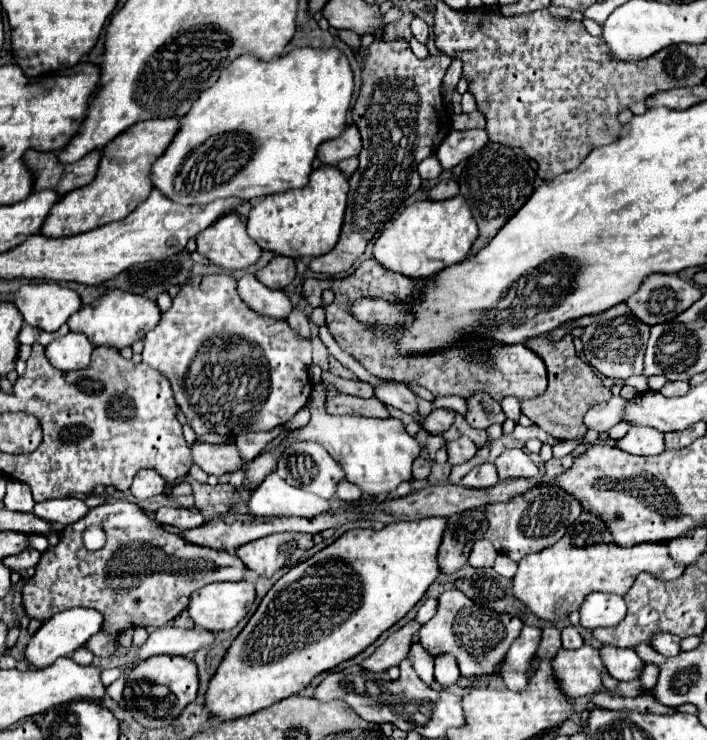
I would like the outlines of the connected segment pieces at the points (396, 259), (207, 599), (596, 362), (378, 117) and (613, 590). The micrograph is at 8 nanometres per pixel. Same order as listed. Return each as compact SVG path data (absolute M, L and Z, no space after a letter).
M462 196L444 202L420 200L406 206L406 210L380 234L374 244L374 258L384 268L408 278L430 278L442 268L462 262L470 254L476 234L476 220Z
M216 582L196 590L190 598L188 612L196 626L220 632L232 630L250 610L254 602L254 584Z
M624 302L616 304L614 308L598 314L598 318L586 326L580 334L580 340L584 344L584 356L592 368L602 372L608 378L630 378L638 376L644 370L644 352L646 342L650 336L650 326L640 322Z
M396 38L396 40L374 40L370 46L370 54L364 56L364 70L362 70L362 90L352 110L352 120L358 126L362 134L362 152L360 152L360 166L350 176L350 192L348 192L348 206L344 214L342 234L338 244L324 256L310 260L312 272L322 274L340 274L352 268L352 264L364 254L366 244L374 238L376 232L380 232L394 216L398 214L400 206L408 196L412 196L420 188L420 174L418 164L432 156L438 146L442 144L444 136L450 132L450 116L444 108L440 86L442 78L450 66L452 58L438 54L428 56L424 60L416 58L408 46L408 40Z
M582 512L562 540L520 560L514 576L514 596L522 600L538 618L564 622L568 614L578 610L584 598L592 592L624 596L640 572L650 572L660 580L674 580L684 570L686 566L682 562L670 558L666 542L644 542L634 548L620 548L612 542L612 534L600 518Z

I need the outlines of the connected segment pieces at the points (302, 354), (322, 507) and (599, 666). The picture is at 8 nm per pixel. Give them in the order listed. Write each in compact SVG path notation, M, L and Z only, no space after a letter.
M230 274L204 276L198 286L182 286L172 300L172 308L164 312L158 326L146 334L142 358L146 364L168 376L174 398L198 436L212 430L230 430L234 434L250 430L268 432L292 420L292 416L308 404L312 394L312 382L308 378L312 342L300 338L288 322L260 318L260 314L248 310L238 296L236 278Z
M276 472L270 474L250 496L248 508L254 516L302 516L312 518L332 508L330 500L322 500L308 490L294 488Z
M582 646L578 650L560 648L556 658L552 658L552 670L556 682L560 682L560 688L572 700L602 688L600 674L604 672L604 664L598 650L592 646Z

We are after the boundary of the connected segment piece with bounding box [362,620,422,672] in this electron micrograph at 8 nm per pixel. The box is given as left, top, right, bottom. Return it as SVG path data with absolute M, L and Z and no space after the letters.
M412 620L398 632L390 634L386 638L386 642L382 646L378 646L376 652L362 662L362 668L370 670L370 672L386 672L390 666L398 666L410 652L412 636L420 630L420 626L422 624L418 620Z

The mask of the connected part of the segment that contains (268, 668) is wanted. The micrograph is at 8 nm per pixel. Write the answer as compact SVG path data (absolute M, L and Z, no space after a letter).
M424 518L414 522L388 524L382 530L354 528L336 542L316 552L312 558L292 566L262 598L244 630L236 636L208 682L204 708L210 718L236 720L272 706L292 694L298 694L312 680L336 668L338 664L364 652L390 626L404 618L424 596L428 586L440 574L436 552L446 528L444 518Z

